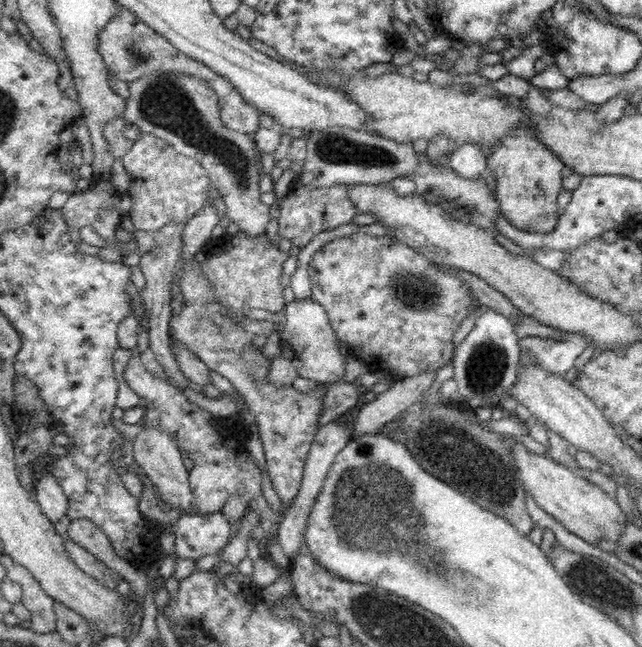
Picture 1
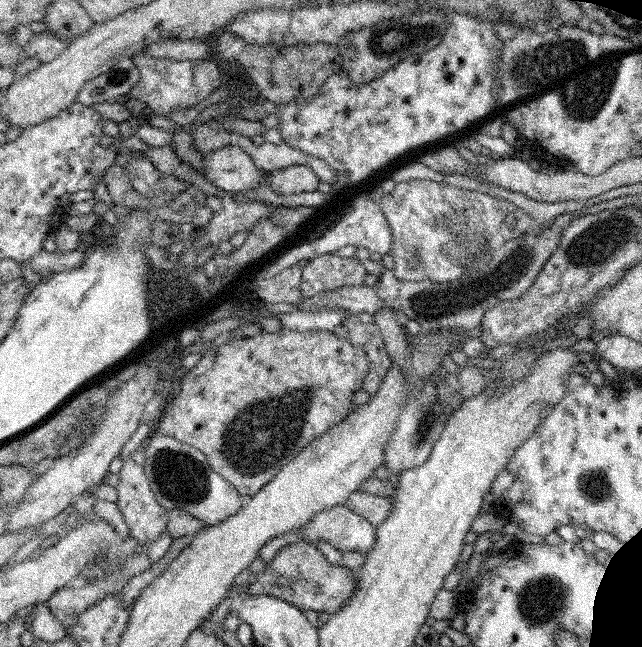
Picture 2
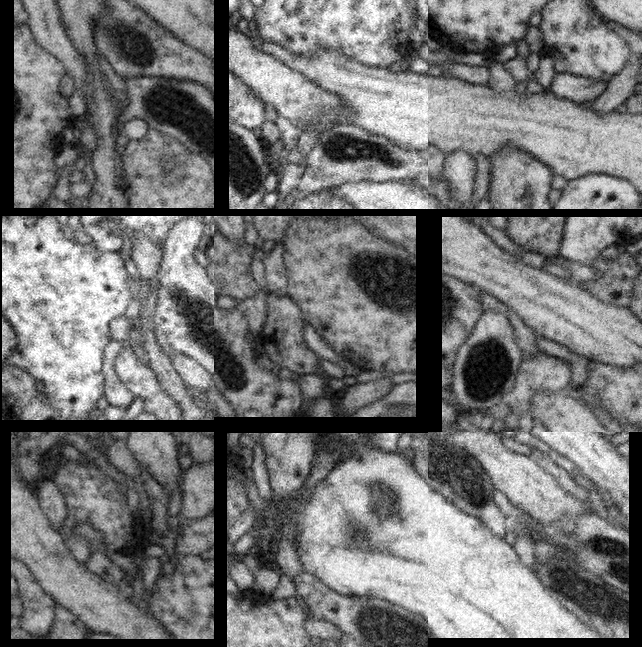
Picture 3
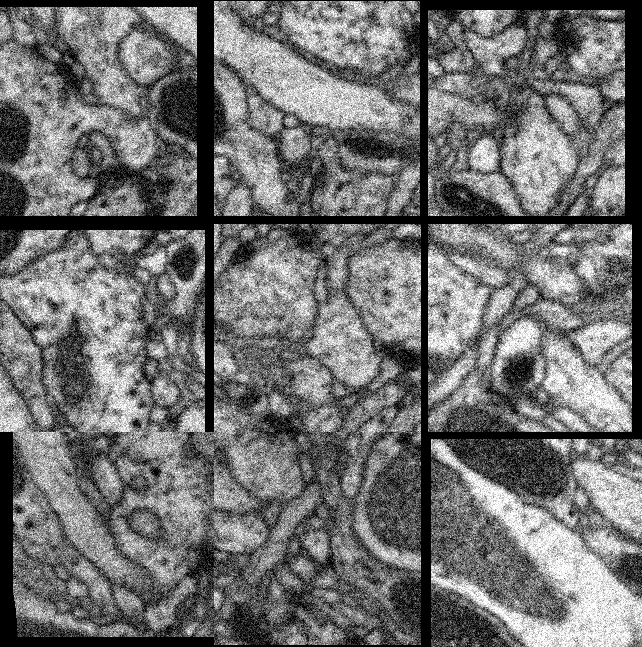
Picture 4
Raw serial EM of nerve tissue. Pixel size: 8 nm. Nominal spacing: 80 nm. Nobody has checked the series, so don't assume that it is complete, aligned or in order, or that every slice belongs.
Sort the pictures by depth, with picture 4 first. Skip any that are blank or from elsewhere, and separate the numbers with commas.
4, 1, 3, 2

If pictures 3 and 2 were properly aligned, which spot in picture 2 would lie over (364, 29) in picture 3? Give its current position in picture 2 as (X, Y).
(533, 472)

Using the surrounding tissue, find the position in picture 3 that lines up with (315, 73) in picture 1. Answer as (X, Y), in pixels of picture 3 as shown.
(320, 73)

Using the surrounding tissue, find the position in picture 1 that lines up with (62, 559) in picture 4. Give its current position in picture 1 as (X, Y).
(0, 566)

